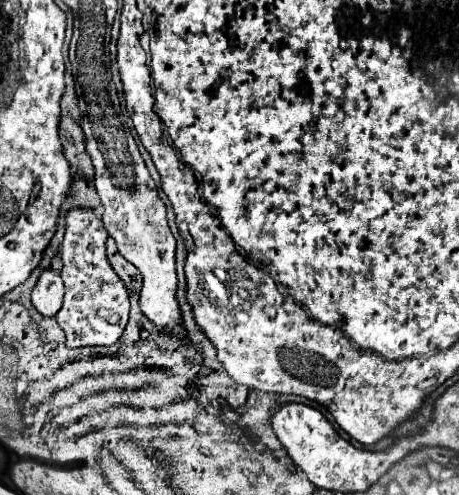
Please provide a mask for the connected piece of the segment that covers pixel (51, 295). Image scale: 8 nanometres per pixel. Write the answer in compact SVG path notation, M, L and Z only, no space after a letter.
M47 269L41 273L33 293L31 293L31 303L41 315L53 317L63 303L63 281L57 271Z

